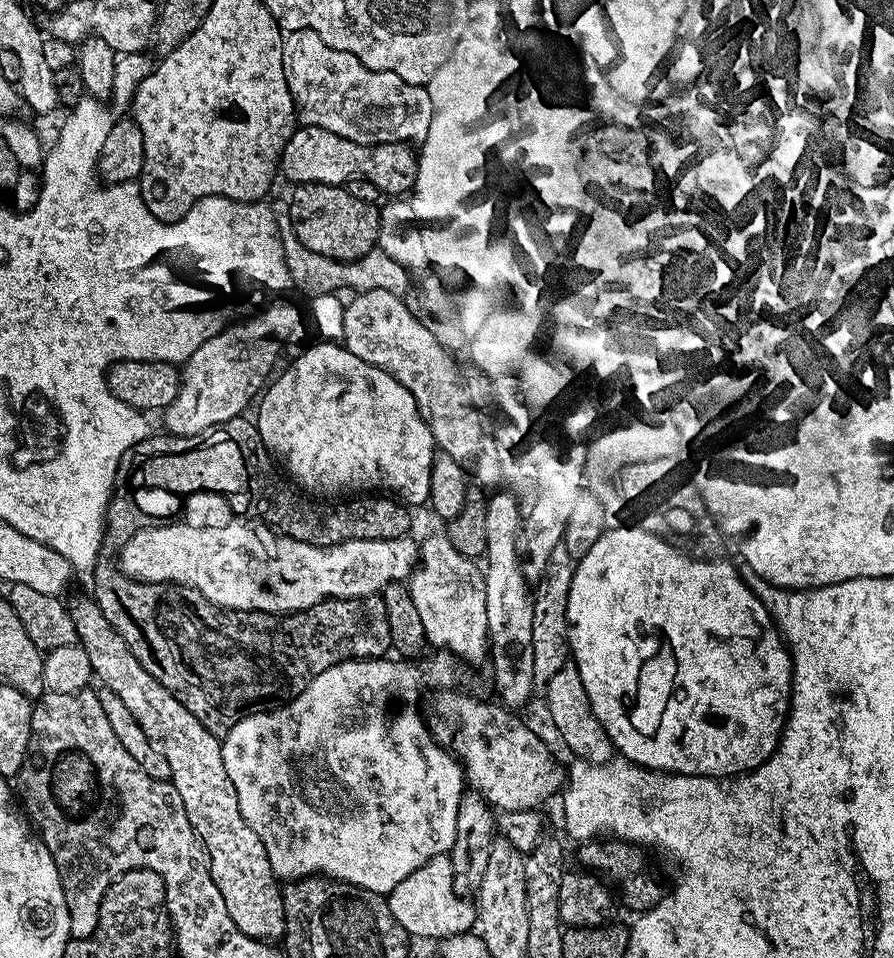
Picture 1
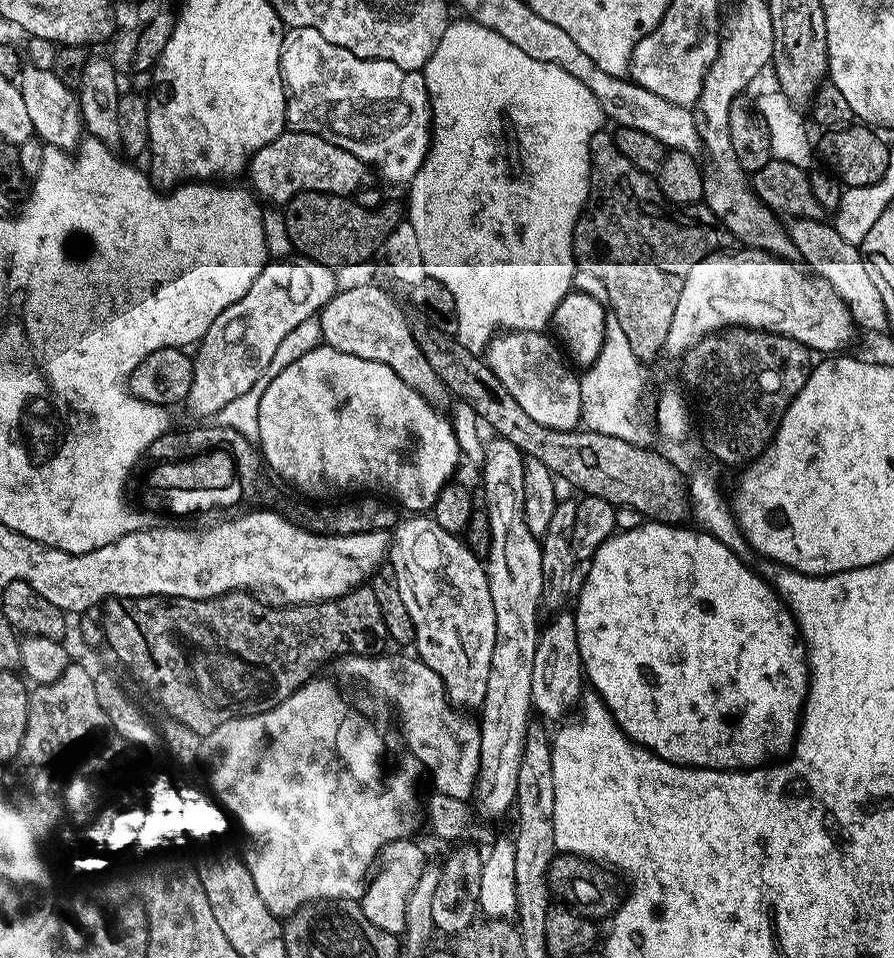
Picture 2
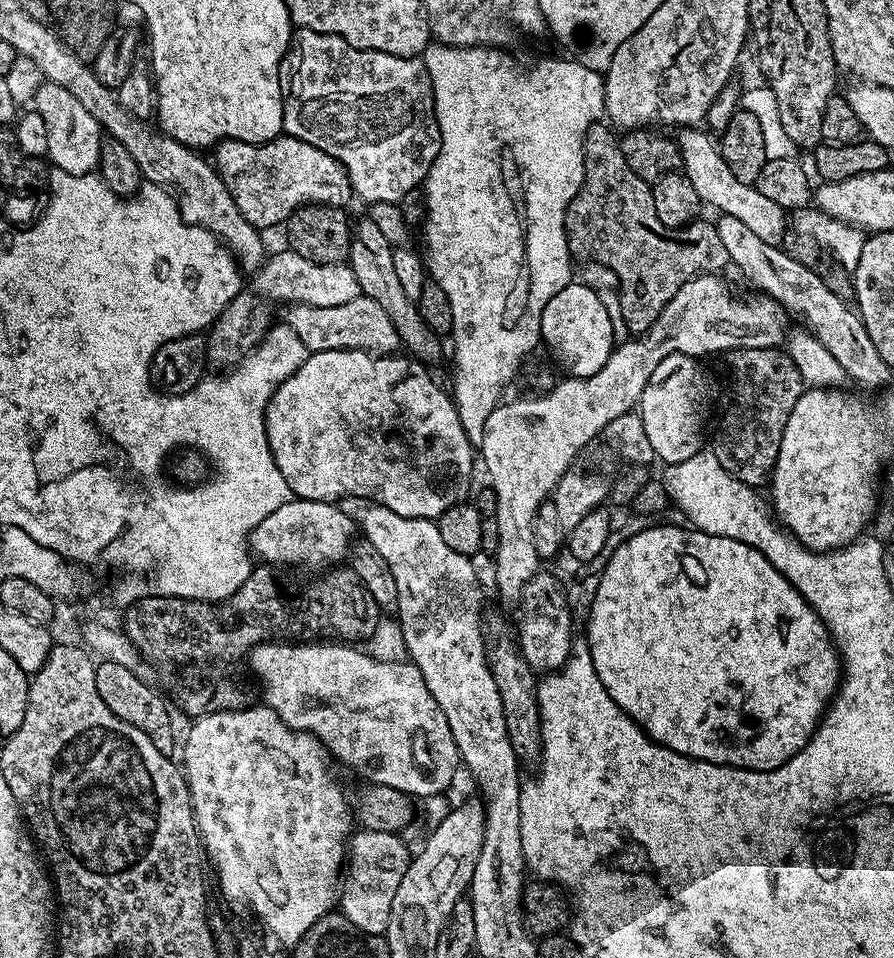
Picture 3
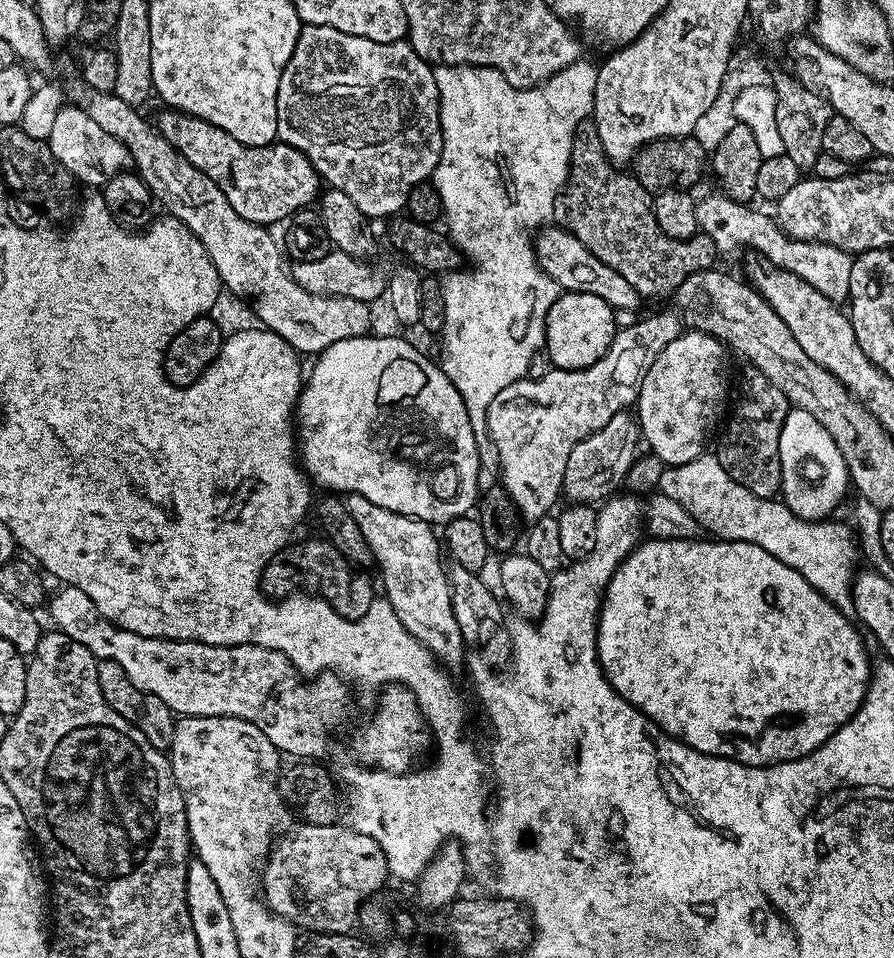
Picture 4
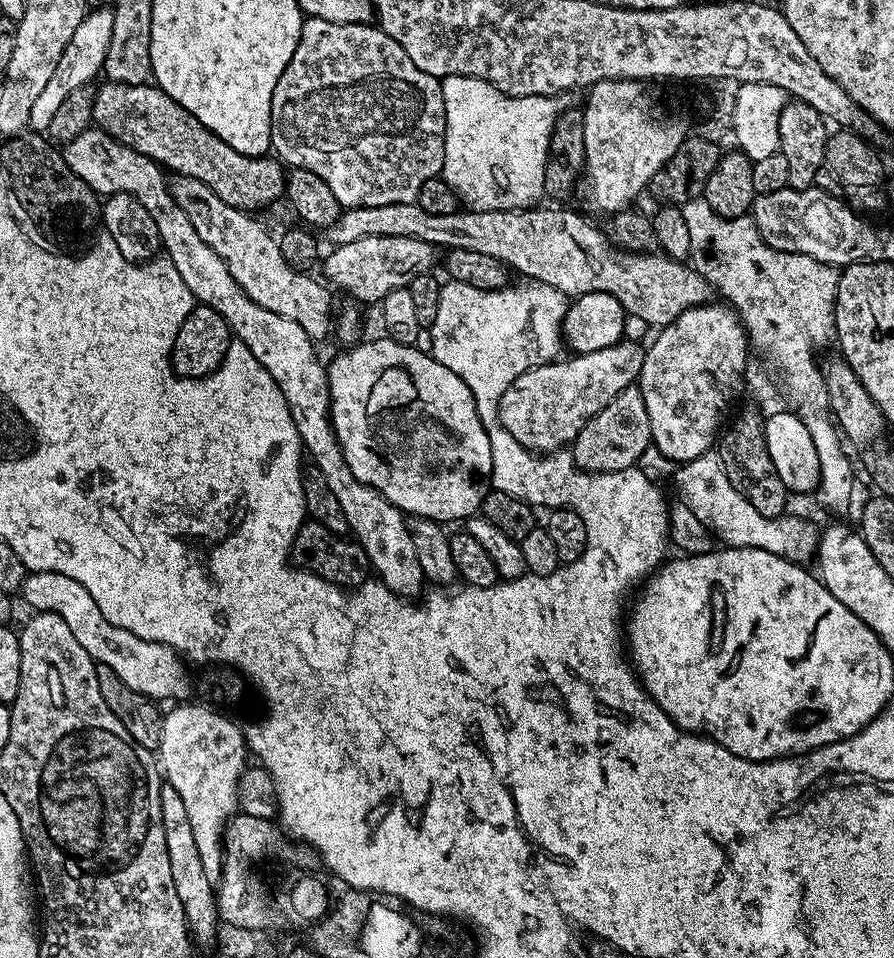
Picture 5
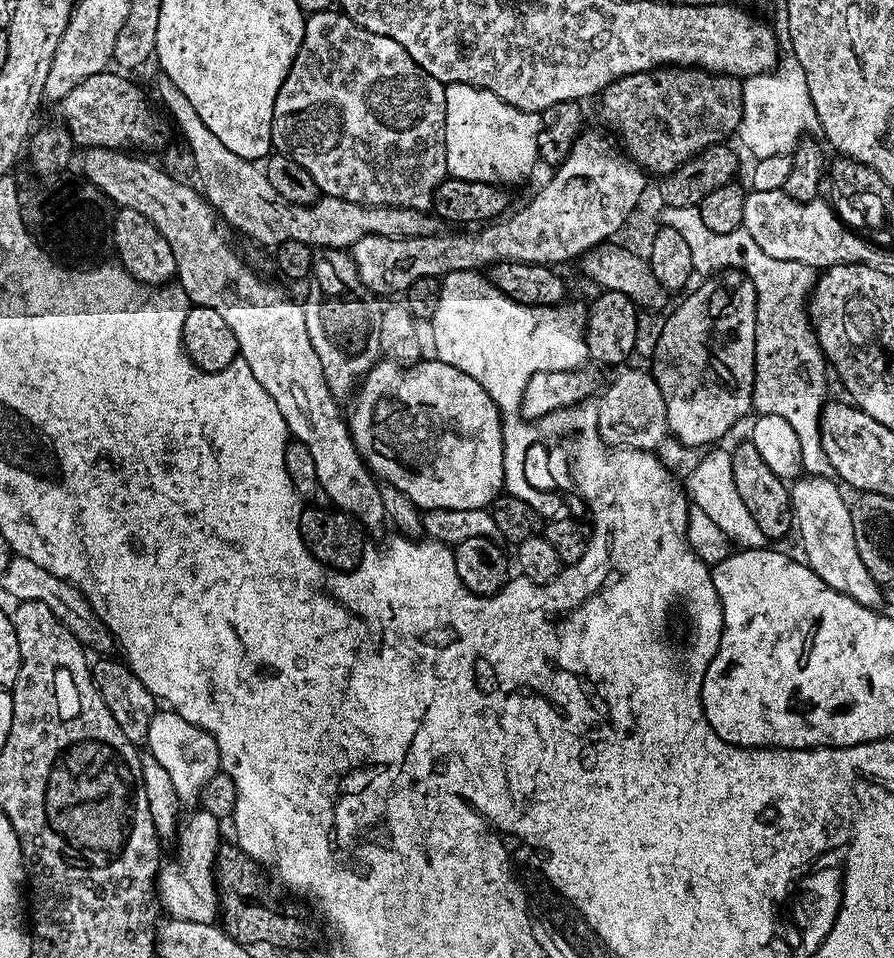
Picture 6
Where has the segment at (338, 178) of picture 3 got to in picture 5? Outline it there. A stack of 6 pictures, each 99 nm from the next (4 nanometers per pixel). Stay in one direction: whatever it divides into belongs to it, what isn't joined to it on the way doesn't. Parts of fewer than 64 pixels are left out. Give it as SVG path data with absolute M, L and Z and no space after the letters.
M104 82L104 85L100 84L96 89L96 97L93 99L92 124L103 132L109 132L120 143L128 144L134 150L138 150L143 156L149 156L161 168L165 170L173 168L171 171L178 176L198 178L203 184L210 186L210 190L214 190L214 194L218 194L218 198L222 198L222 202L235 208L245 210L264 208L267 204L274 203L279 196L281 199L285 195L286 168L279 159L273 158L271 155L238 154L238 150L234 150L234 146L222 142L222 138L218 138L213 132L206 130L206 126L202 126L202 122L198 122L198 118L194 118L185 108L178 106L178 102L174 102L174 98L170 98L170 94L166 94L162 89L156 87L155 83L114 84Z

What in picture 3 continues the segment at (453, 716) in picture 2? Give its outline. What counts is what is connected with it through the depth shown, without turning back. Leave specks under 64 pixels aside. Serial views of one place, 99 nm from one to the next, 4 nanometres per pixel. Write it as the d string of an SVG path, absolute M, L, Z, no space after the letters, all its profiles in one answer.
M261 642L255 645L248 653L246 662L252 666L253 672L260 678L264 686L263 703L278 714L278 718L287 728L293 728L295 732L310 732L316 736L328 749L333 757L336 756L348 768L353 768L360 776L365 776L366 781L382 786L394 787L398 791L408 794L412 798L418 796L436 796L444 792L452 784L456 776L456 767L461 767L462 761L459 752L456 751L456 743L450 734L450 726L446 722L446 714L442 714L442 706L434 702L418 666L407 659L379 660L369 654L367 650L358 649L348 642L332 642L336 644L268 644Z

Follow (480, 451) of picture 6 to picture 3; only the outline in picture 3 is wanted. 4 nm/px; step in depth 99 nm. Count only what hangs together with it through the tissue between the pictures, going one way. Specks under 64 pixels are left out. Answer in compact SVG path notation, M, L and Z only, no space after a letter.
M354 348L314 352L309 355L306 362L302 362L302 366L293 368L286 382L282 382L282 386L278 386L278 390L269 395L268 409L264 415L268 445L274 454L274 462L278 470L282 470L282 478L286 478L289 493L298 500L327 500L329 502L340 502L343 496L361 496L362 499L368 500L364 502L389 508L394 510L394 514L433 522L439 520L443 512L450 510L450 506L461 503L467 497L464 495L467 494L468 483L472 480L474 446L468 441L468 435L456 409L455 399L449 393L447 396L428 372L431 371L424 364L404 354L373 355L371 352L362 352Z

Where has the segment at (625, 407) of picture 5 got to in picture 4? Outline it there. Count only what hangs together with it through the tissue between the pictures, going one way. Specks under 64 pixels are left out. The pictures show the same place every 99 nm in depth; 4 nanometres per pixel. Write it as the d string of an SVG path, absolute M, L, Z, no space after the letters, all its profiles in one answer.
M628 410L614 414L614 418L610 418L602 430L594 430L594 434L582 438L582 442L570 450L570 458L566 461L563 495L569 496L572 504L592 504L611 497L619 489L616 487L627 481L630 466L641 448L639 419Z

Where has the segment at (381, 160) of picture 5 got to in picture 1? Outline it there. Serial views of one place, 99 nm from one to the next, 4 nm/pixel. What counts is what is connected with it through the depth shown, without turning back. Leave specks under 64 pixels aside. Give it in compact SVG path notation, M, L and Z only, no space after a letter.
M303 28L284 36L284 70L288 73L288 89L296 104L296 115L301 125L318 126L338 134L350 142L359 144L403 144L422 142L430 130L430 94L423 84L402 82L398 74L370 70L354 54L334 50L314 34L314 30Z

